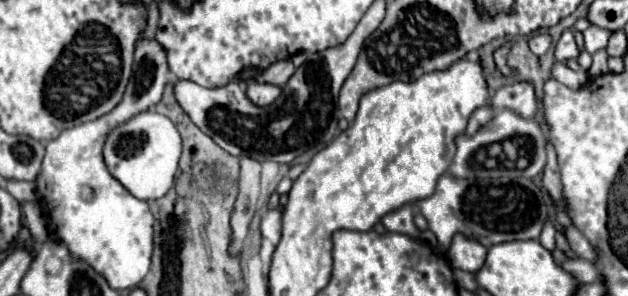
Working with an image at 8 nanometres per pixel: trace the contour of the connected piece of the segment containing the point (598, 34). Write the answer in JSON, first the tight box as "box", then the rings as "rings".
{"box":[584,24,612,54],"rings":[[[592,24],[588,30],[584,30],[584,48],[586,48],[590,54],[594,54],[594,52],[598,52],[598,50],[604,50],[610,36],[612,36],[610,30]]]}

